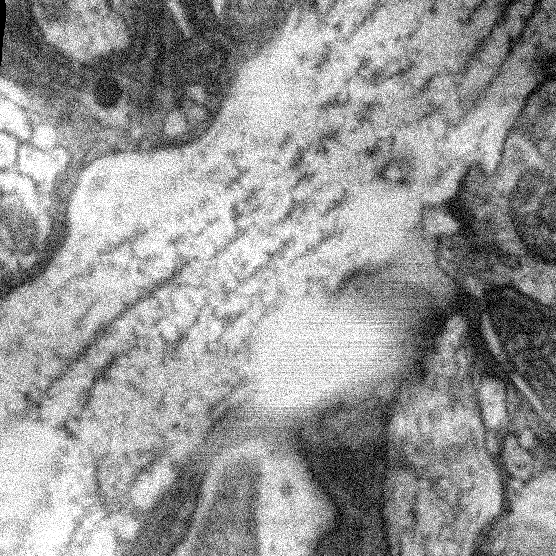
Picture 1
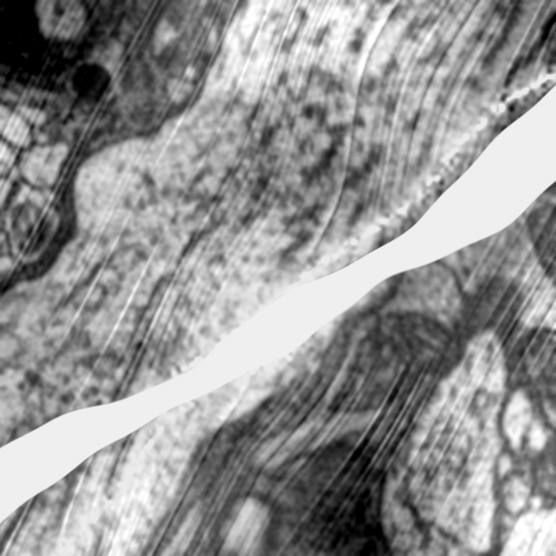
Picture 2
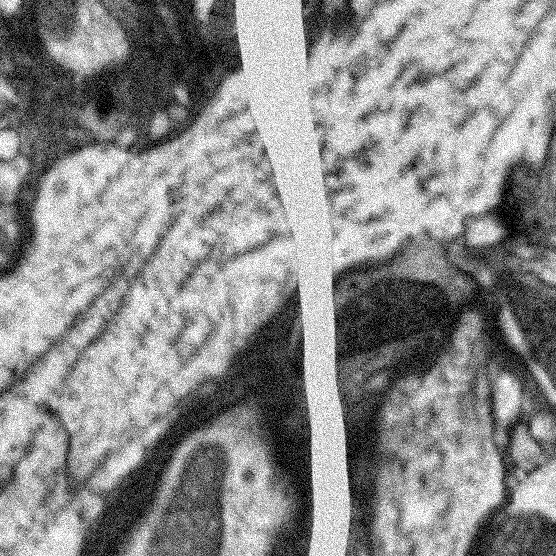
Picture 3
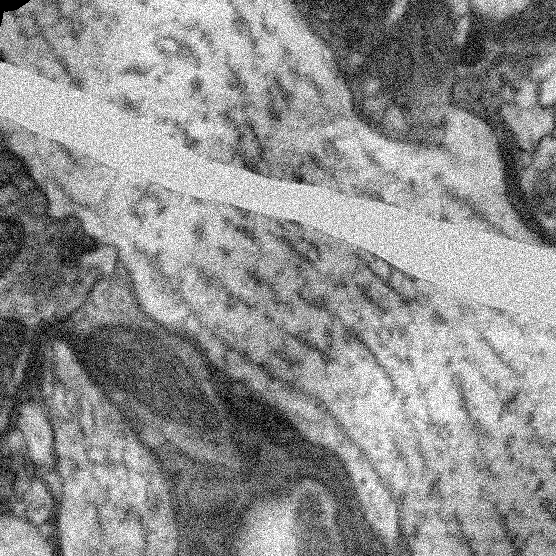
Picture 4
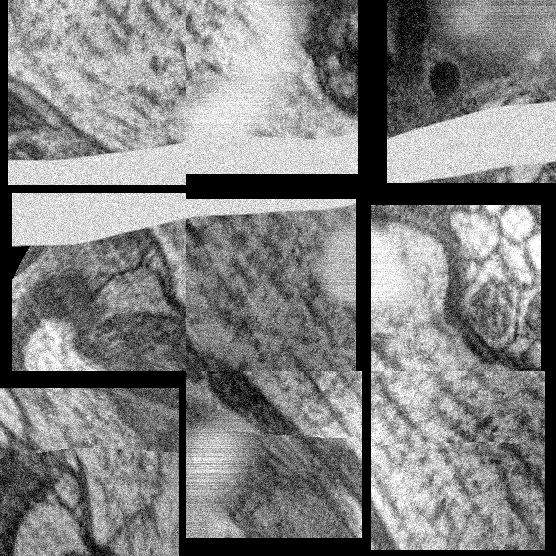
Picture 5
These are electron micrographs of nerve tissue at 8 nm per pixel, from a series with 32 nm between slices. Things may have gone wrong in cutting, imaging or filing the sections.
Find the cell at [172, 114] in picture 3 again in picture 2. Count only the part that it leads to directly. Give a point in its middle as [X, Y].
[178, 92]

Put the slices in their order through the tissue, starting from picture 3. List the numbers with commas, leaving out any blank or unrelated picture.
3, 1, 4, 2, 5

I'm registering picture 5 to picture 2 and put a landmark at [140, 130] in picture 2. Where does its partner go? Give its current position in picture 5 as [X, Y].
[386, 210]

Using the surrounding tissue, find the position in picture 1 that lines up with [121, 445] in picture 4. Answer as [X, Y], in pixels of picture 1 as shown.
[415, 402]

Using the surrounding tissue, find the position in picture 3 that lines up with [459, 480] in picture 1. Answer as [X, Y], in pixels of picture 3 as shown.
[456, 471]

